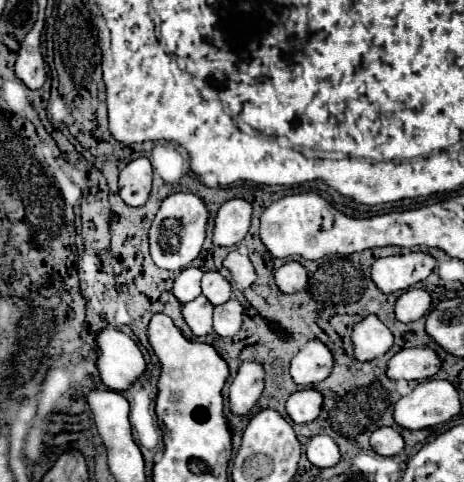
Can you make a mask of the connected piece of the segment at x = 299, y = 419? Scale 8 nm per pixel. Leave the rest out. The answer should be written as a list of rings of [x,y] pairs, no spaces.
[[[303,388],[291,394],[285,402],[285,410],[295,424],[313,422],[319,416],[321,406],[323,406],[323,396],[313,388]]]

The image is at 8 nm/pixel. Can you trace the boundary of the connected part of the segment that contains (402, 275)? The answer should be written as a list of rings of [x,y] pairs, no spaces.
[[[407,252],[391,258],[377,258],[371,266],[371,280],[383,294],[409,290],[425,280],[435,268],[435,258],[423,252]]]

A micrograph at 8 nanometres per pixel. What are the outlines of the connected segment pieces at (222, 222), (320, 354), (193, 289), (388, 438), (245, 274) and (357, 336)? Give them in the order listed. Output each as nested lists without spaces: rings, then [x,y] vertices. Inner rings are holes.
[[[239,198],[227,200],[215,216],[213,244],[221,246],[221,248],[237,246],[249,230],[251,212],[253,212],[253,208],[247,200],[239,200]]]
[[[311,340],[293,356],[289,364],[289,374],[299,386],[313,386],[325,380],[331,374],[331,368],[333,356],[329,348],[319,340]]]
[[[193,266],[181,270],[181,274],[177,276],[177,280],[173,284],[173,294],[181,304],[187,304],[201,294],[201,288],[199,288],[201,276],[203,276],[203,272]]]
[[[377,428],[371,438],[371,448],[379,454],[379,456],[395,456],[403,450],[403,438],[397,430],[393,428]]]
[[[231,250],[227,258],[223,260],[223,266],[231,272],[231,278],[235,280],[239,290],[249,288],[255,282],[255,270],[251,260],[245,254],[239,254],[237,250]]]
[[[371,314],[355,324],[351,332],[351,342],[353,356],[361,362],[369,362],[383,356],[393,346],[393,334],[377,316]]]

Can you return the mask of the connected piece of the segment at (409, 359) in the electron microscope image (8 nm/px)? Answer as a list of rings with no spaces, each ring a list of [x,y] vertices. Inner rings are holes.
[[[407,348],[387,362],[387,378],[391,380],[427,380],[437,374],[439,356],[431,348]]]

